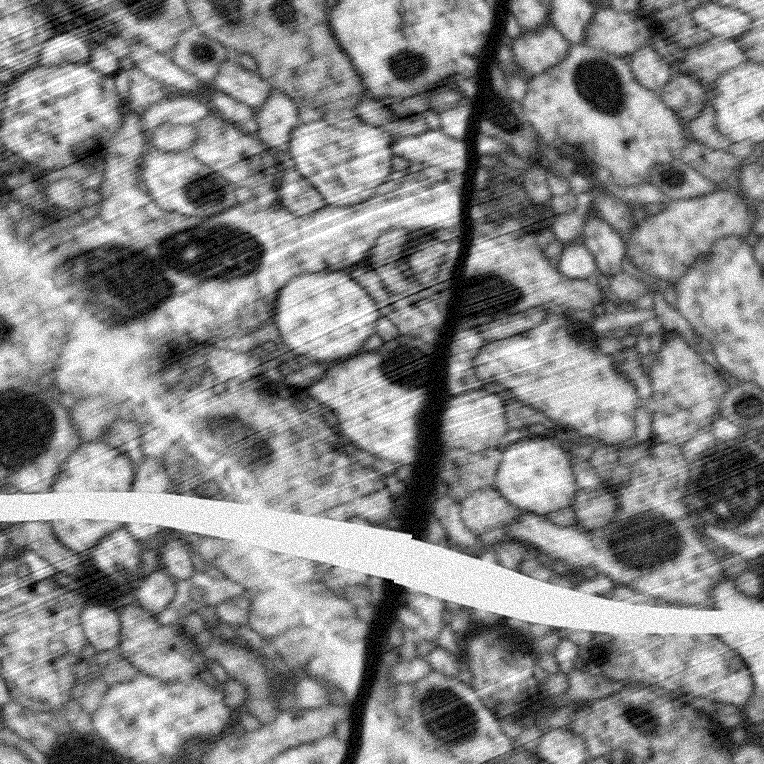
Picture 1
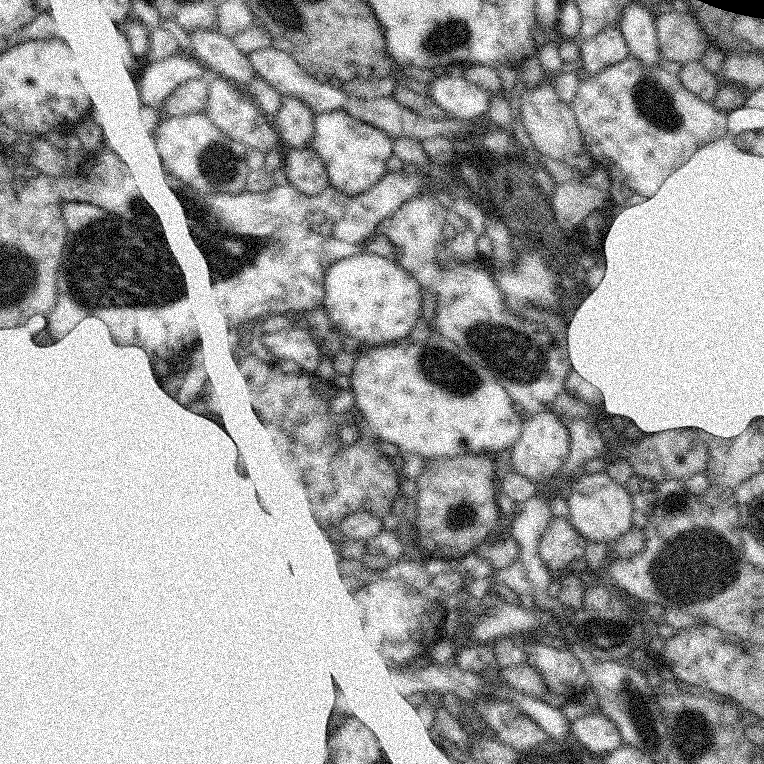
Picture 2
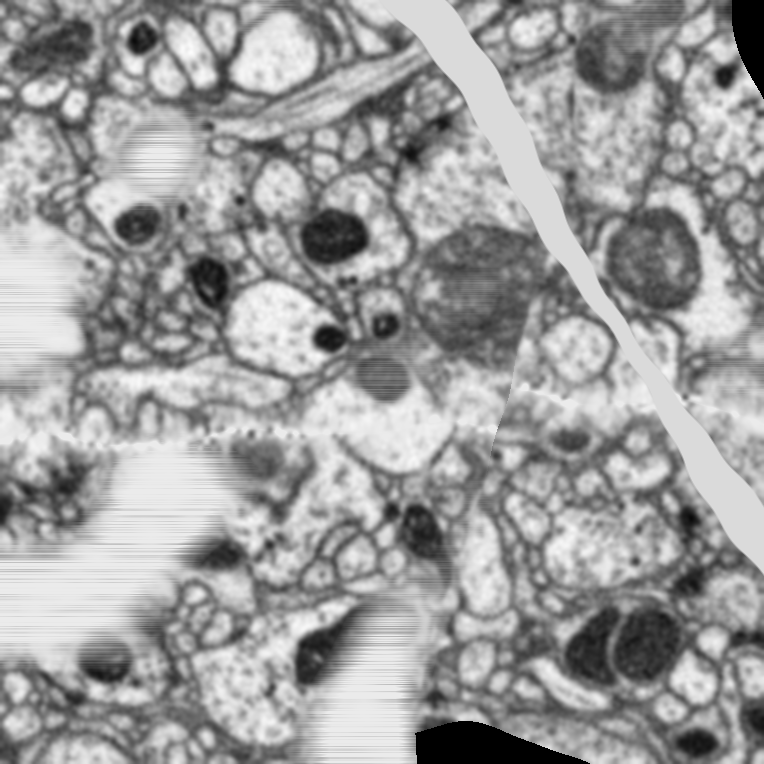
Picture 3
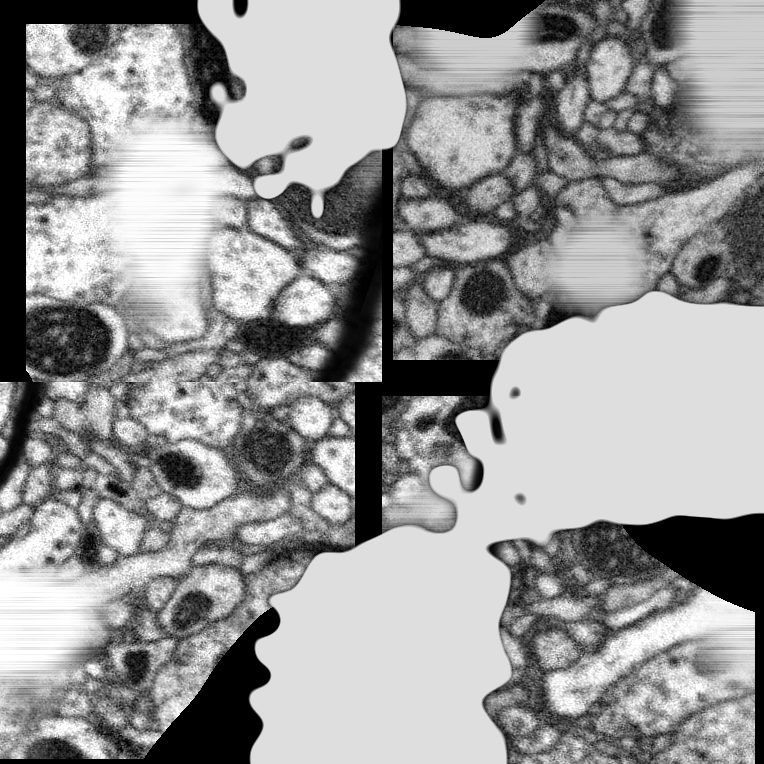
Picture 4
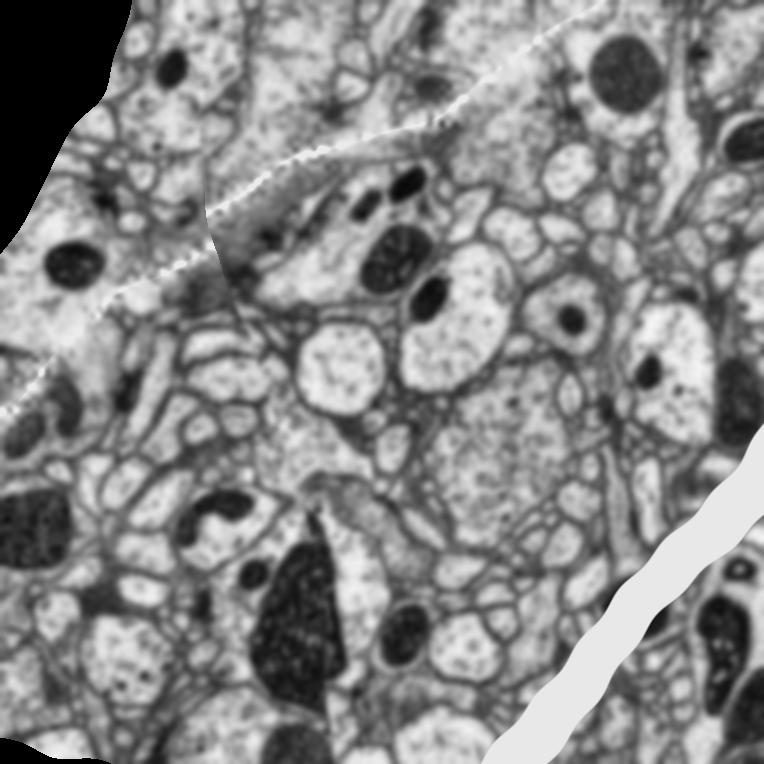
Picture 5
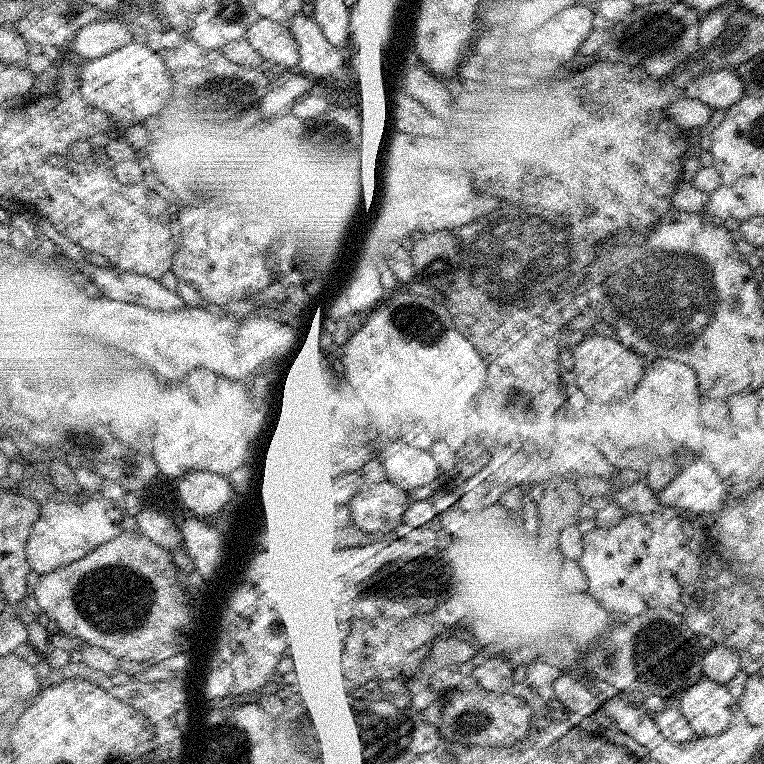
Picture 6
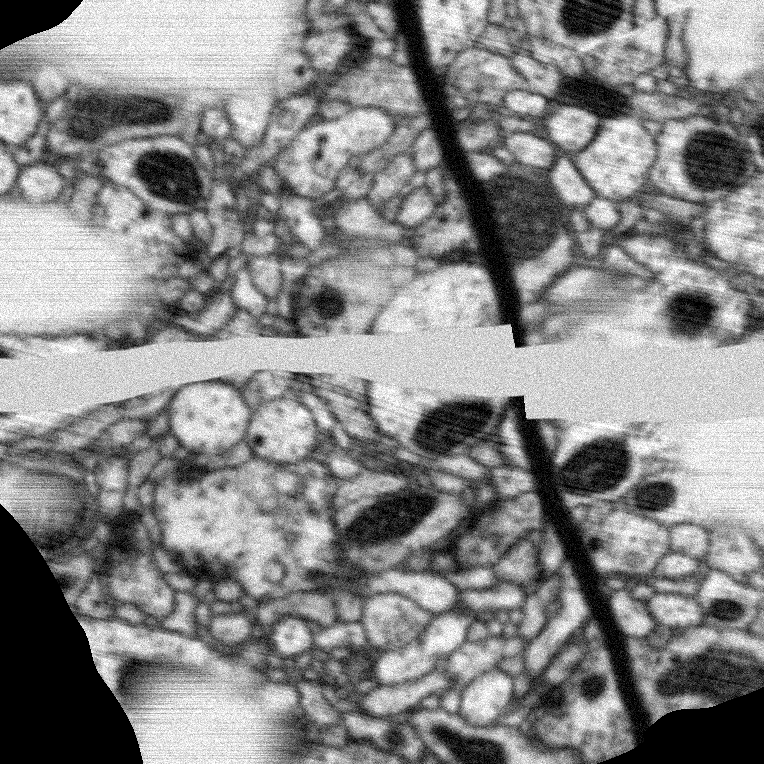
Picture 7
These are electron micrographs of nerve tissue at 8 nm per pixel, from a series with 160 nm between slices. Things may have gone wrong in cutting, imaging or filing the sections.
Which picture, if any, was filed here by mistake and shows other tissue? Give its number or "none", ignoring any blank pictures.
none

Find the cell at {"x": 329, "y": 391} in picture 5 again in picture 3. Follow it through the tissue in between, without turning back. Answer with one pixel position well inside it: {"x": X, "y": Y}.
{"x": 273, "y": 326}

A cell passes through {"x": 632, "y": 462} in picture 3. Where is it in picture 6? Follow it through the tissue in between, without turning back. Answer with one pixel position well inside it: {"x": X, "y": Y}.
{"x": 698, "y": 490}

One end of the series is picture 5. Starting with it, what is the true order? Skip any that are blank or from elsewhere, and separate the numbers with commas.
5, 2, 1, 7, 4, 6, 3

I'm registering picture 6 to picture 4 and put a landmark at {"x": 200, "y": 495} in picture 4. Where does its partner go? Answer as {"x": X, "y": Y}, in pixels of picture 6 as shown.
{"x": 580, "y": 641}

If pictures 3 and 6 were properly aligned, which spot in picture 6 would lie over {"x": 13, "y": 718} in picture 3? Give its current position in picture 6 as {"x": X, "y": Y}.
{"x": 8, "y": 658}

